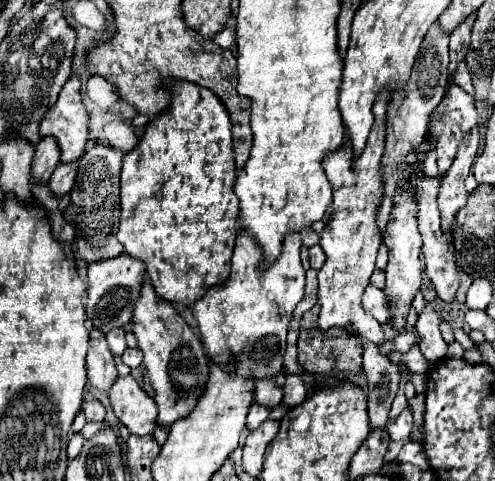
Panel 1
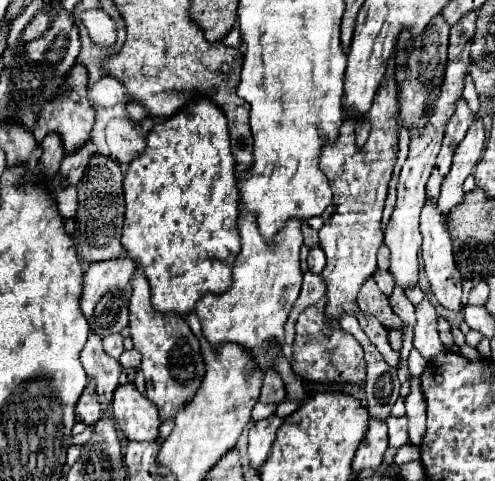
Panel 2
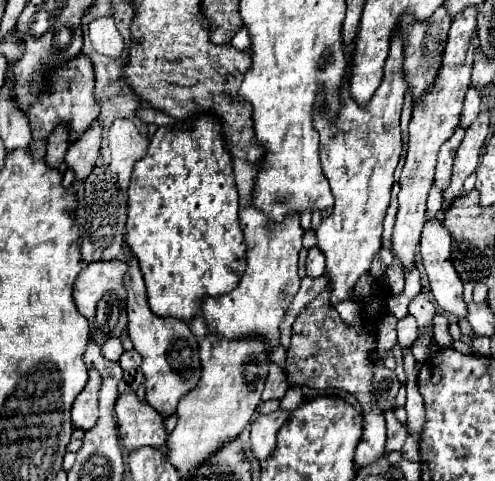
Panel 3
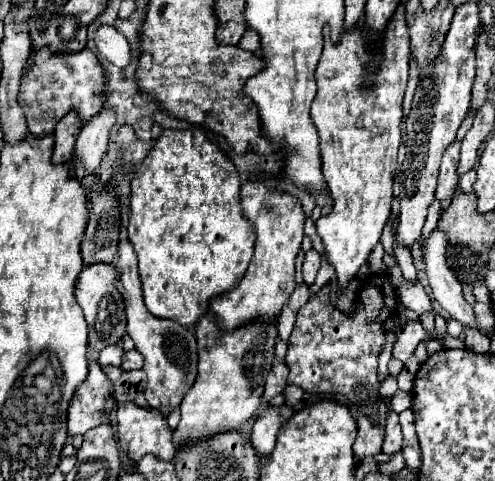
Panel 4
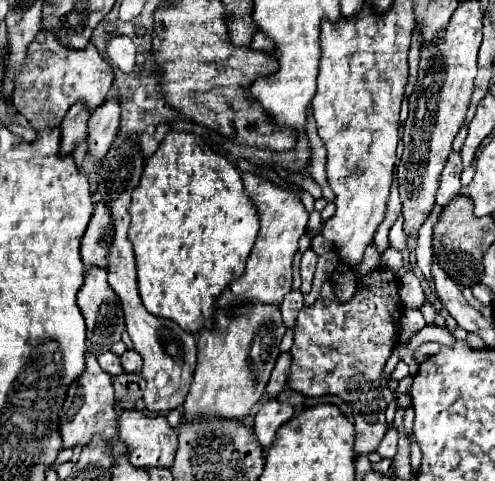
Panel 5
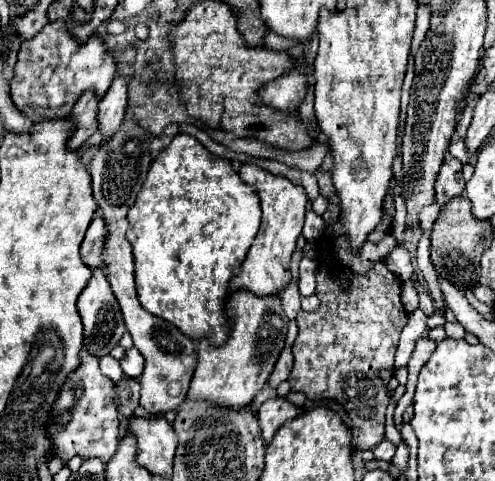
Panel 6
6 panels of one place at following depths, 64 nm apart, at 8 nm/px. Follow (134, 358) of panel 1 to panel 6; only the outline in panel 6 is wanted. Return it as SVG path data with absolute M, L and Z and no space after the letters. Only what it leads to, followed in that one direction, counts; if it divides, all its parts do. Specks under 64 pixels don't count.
M130 348L130 350L126 350L126 354L120 360L120 364L122 364L124 376L138 378L142 374L142 368L144 368L144 358L140 356L140 352L136 348Z

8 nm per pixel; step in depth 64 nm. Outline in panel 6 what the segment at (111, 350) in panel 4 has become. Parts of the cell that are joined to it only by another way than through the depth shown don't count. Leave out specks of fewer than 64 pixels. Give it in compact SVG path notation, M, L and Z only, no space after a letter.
M110 354L108 356L102 356L100 358L100 370L104 376L108 376L112 382L118 382L124 374L122 374L122 368L120 368L120 362L116 358L112 358Z

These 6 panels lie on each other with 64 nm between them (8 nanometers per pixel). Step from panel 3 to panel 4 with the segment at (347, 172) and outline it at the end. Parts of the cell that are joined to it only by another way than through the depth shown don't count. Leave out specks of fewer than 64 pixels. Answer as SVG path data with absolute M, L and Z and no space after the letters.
M404 4L396 10L388 30L384 32L384 60L378 66L374 90L362 90L362 68L368 64L362 26L358 24L354 30L344 32L338 44L328 40L328 28L324 30L324 36L324 52L316 68L318 94L312 102L310 116L320 134L322 174L334 198L334 208L328 216L316 222L316 230L324 244L324 256L336 270L338 294L342 294L360 268L368 264L368 256L380 242L380 234L390 216L392 182L400 148L402 98L406 92L410 62Z

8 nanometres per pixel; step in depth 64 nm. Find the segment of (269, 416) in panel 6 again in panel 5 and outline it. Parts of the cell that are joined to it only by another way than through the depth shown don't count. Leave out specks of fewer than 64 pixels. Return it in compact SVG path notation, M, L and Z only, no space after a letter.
M268 400L256 414L254 420L254 434L258 442L262 444L264 450L272 446L276 430L288 422L294 416L294 406L292 404L280 404L276 400Z

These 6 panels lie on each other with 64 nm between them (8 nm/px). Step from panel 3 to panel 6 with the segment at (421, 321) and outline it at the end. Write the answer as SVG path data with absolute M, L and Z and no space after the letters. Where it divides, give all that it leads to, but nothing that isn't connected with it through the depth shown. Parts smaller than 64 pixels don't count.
M412 278L402 282L402 304L406 312L412 312L418 308L418 290L416 290L416 282Z

